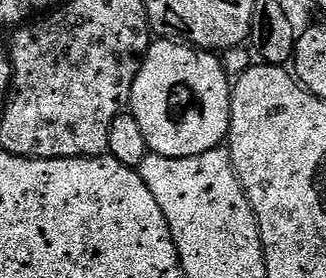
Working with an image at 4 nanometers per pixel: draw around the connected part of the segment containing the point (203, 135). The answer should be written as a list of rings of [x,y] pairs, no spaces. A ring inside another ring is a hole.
[[[157,38],[150,43],[141,63],[135,86],[131,88],[128,111],[139,122],[150,153],[163,158],[195,158],[226,143],[231,122],[231,77],[221,65],[221,56],[203,48],[194,48],[179,40]]]

